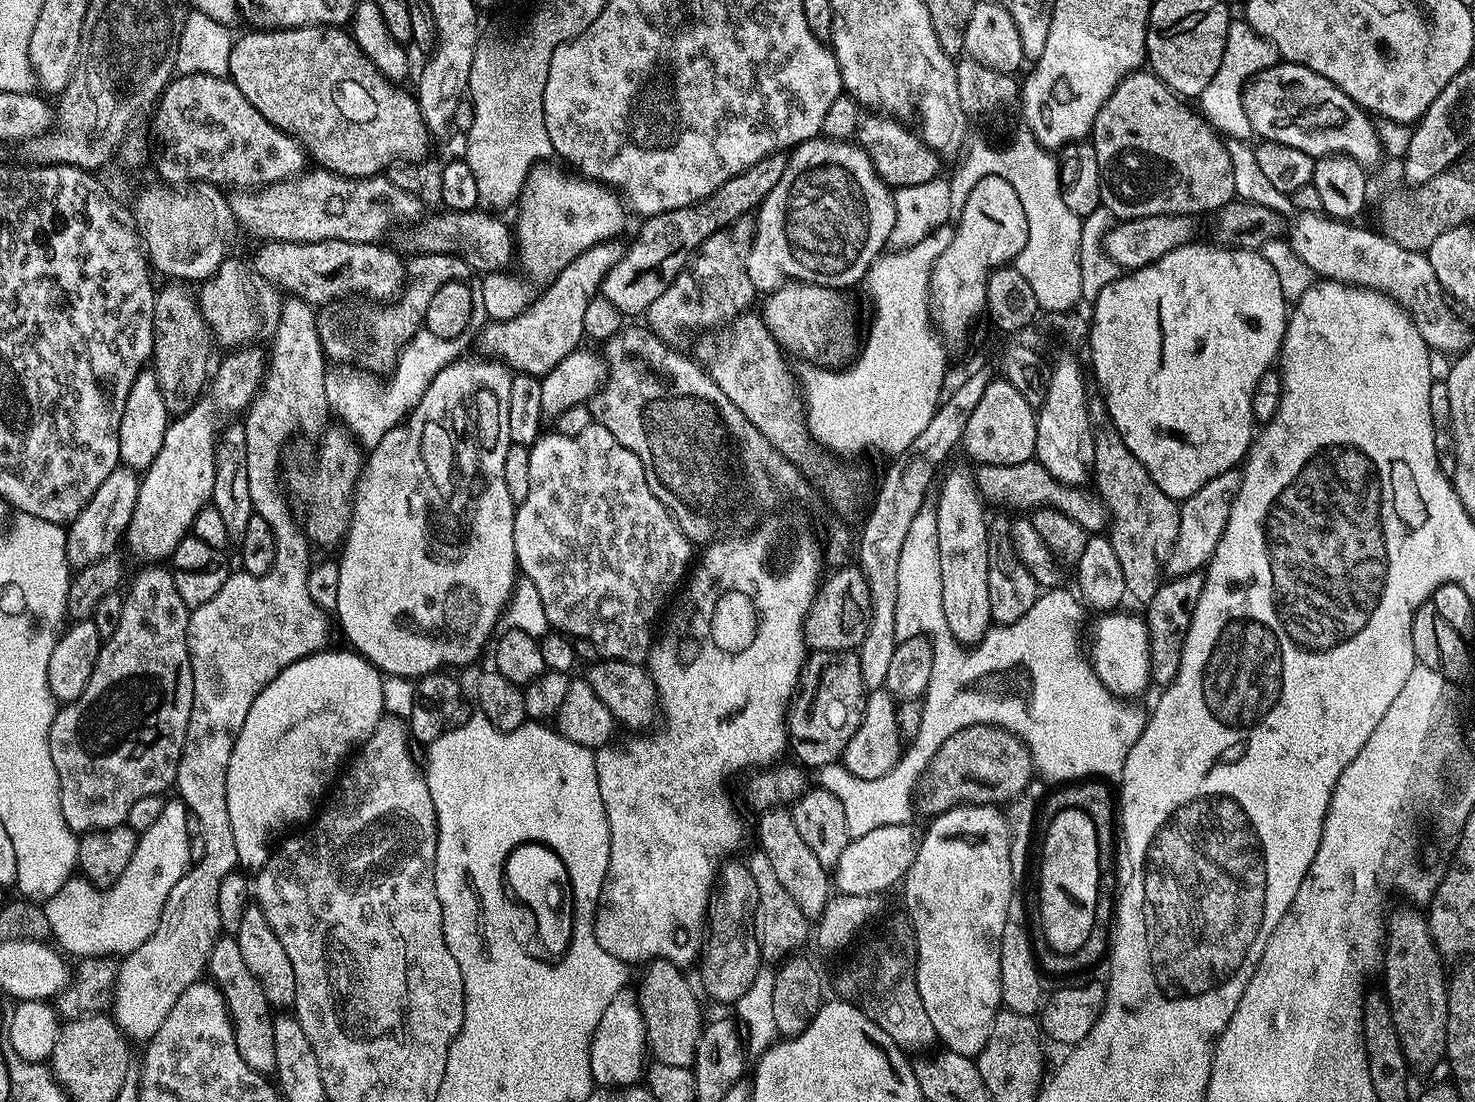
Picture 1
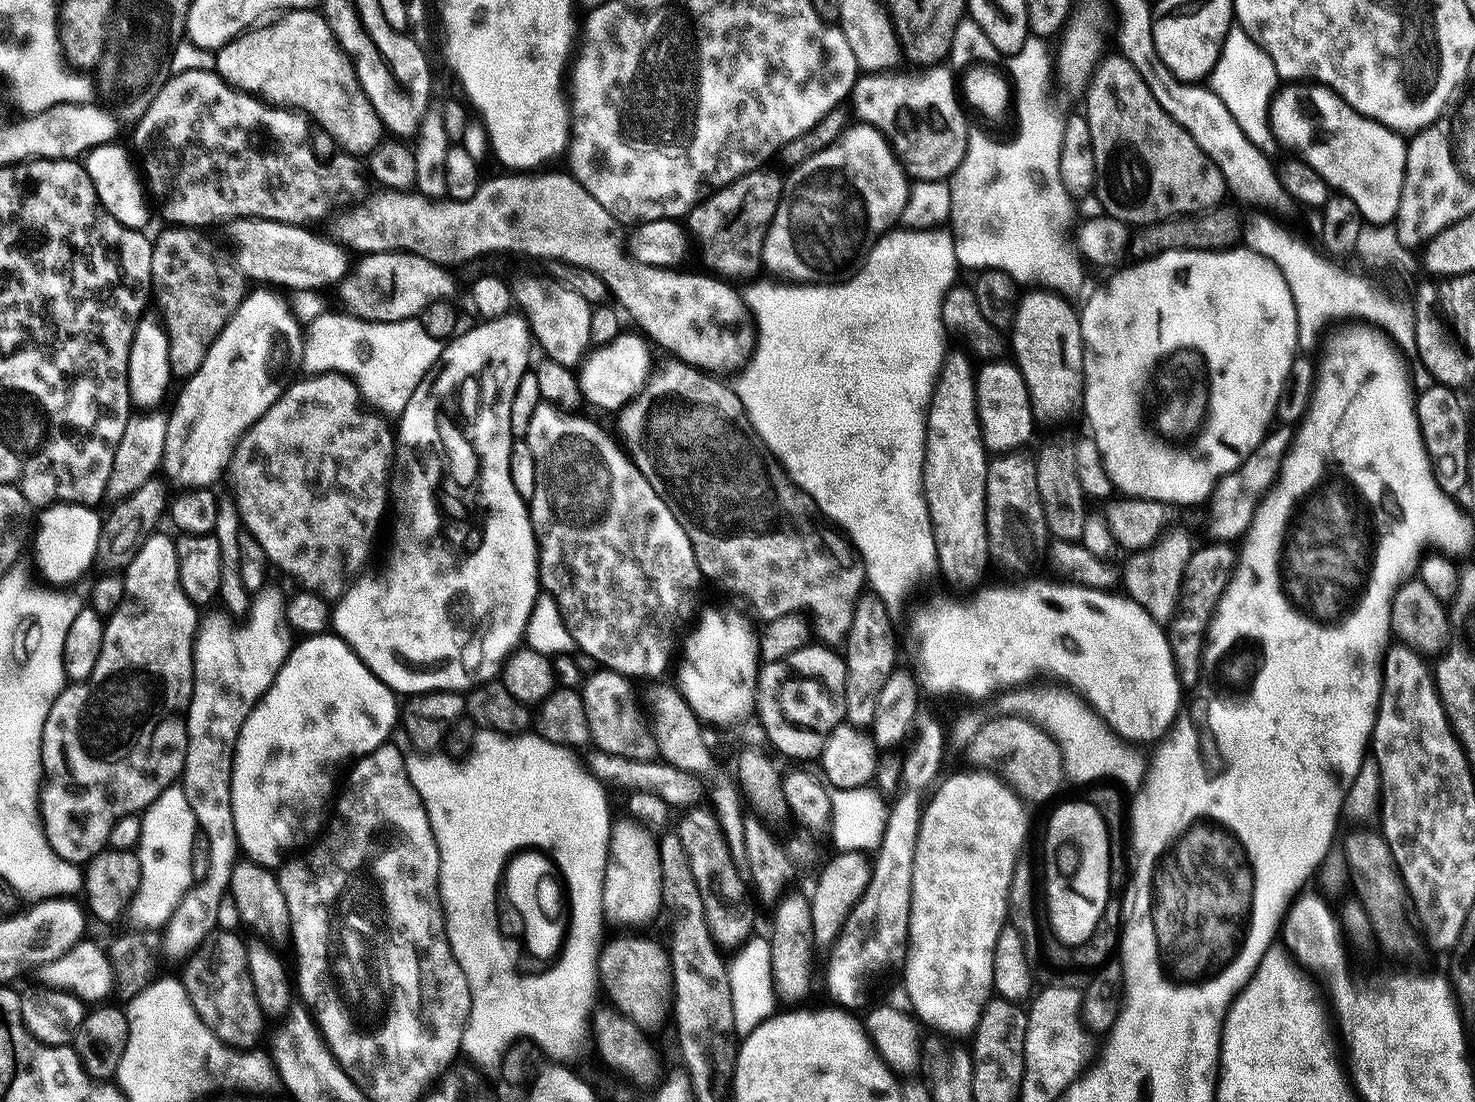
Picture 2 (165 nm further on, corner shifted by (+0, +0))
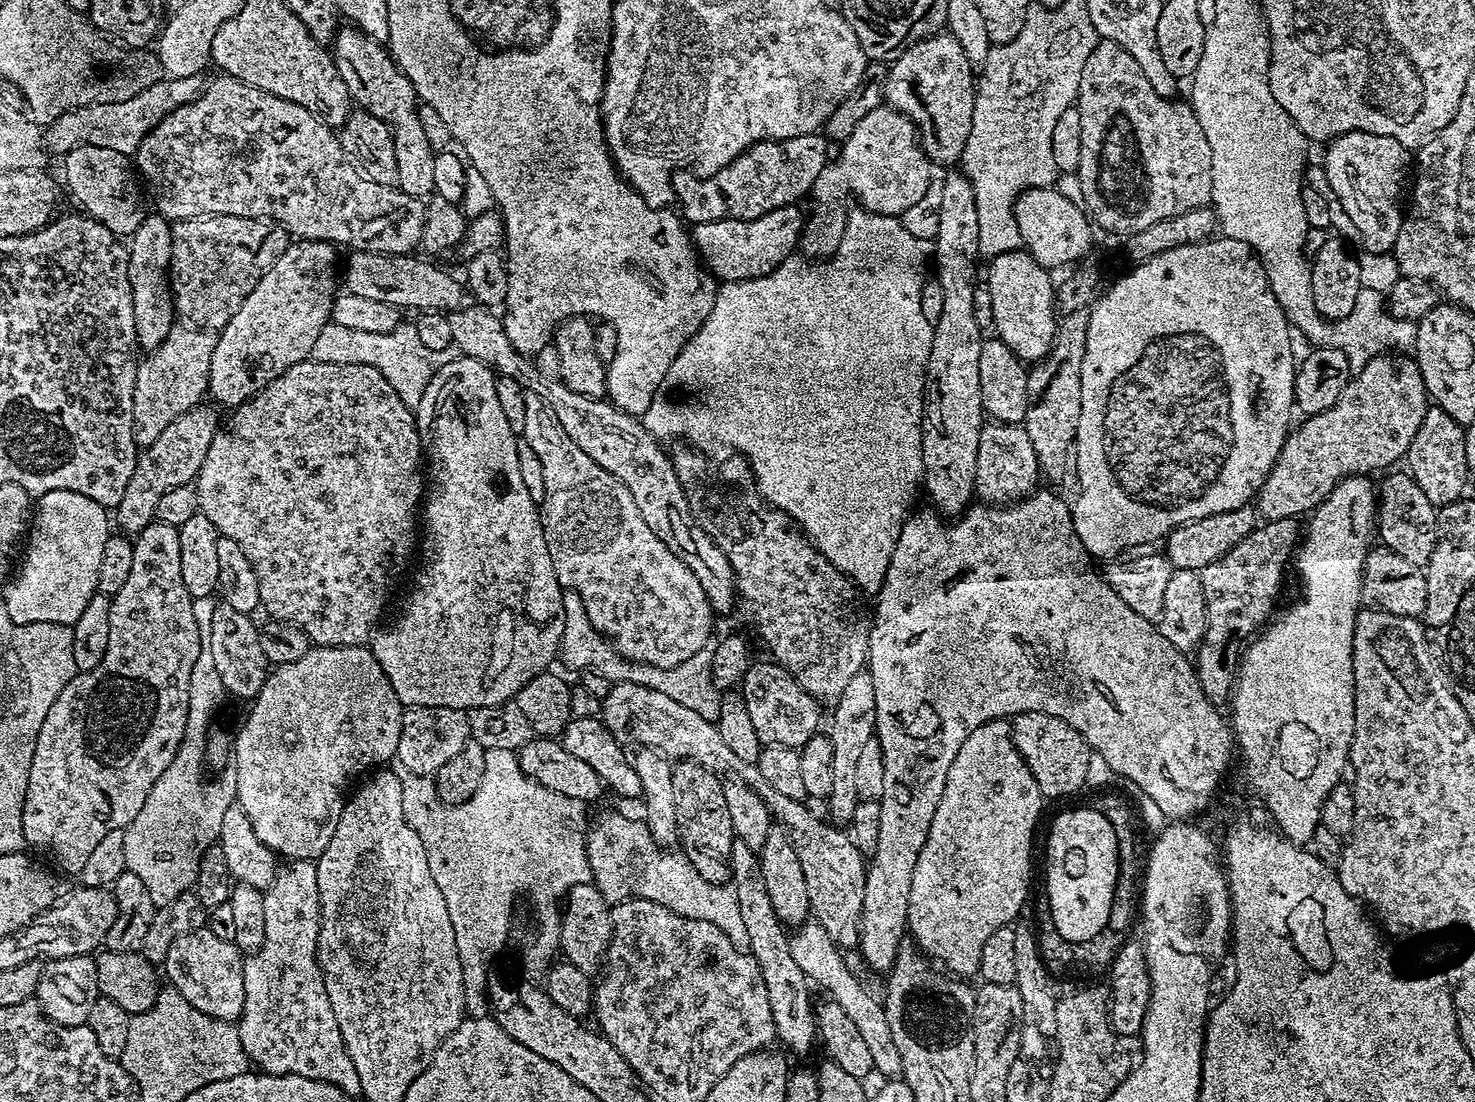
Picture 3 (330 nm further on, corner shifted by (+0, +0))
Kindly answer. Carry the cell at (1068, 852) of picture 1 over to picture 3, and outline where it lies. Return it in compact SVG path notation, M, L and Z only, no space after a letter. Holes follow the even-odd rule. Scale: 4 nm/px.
M1095 807L1072 808L1069 812L1060 812L1052 820L1052 829L1048 832L1048 901L1046 907L1050 913L1051 927L1058 930L1062 938L1070 942L1086 942L1104 931L1106 922L1112 917L1114 890L1118 878L1118 842L1114 826Z

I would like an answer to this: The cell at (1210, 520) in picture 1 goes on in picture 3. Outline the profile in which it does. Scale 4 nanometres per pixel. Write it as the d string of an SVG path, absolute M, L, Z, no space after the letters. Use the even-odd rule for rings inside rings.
M1388 354L1375 356L1361 372L1353 375L1330 410L1301 419L1301 424L1289 431L1276 464L1268 471L1254 500L1257 513L1265 521L1300 518L1303 512L1308 514L1315 510L1347 476L1372 474L1375 468L1391 469L1395 460L1403 461L1407 457L1410 442L1414 442L1414 434L1418 434L1418 426L1422 426L1422 418L1430 407L1430 397L1415 359L1392 358Z

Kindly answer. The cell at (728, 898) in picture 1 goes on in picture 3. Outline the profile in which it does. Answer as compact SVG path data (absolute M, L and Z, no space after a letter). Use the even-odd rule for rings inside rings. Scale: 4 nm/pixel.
M678 760L672 765L674 774L674 814L678 818L678 844L684 857L691 862L694 870L711 884L729 883L729 856L732 823L726 807L724 780L715 776L706 766L693 760Z

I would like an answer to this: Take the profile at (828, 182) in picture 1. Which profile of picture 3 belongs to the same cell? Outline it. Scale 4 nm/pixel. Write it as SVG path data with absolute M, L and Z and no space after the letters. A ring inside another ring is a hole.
M891 106L873 110L839 148L840 157L818 174L810 193L812 209L802 220L798 248L808 258L827 258L838 250L848 221L849 209L844 208L848 196L856 196L855 203L866 212L899 218L922 199L933 179L934 168L920 146L916 127Z

